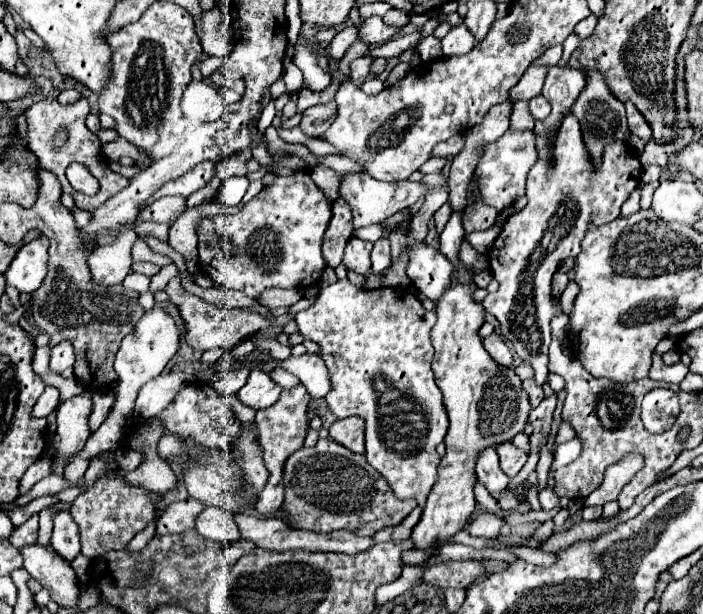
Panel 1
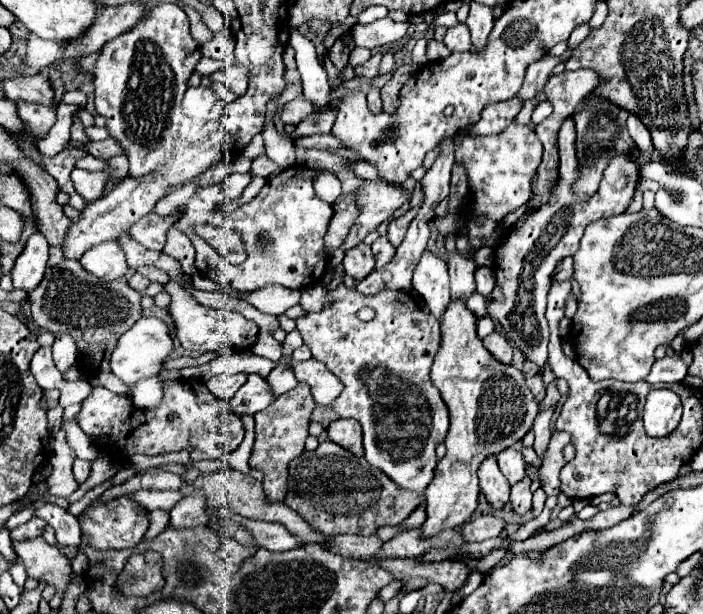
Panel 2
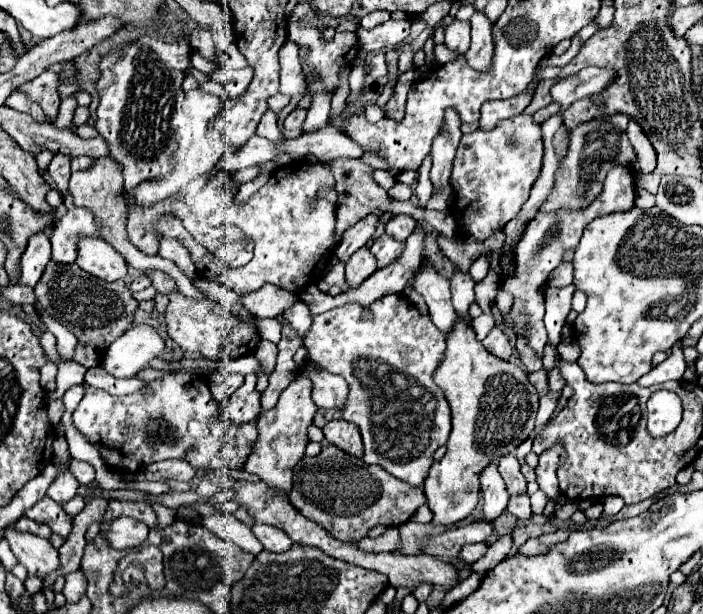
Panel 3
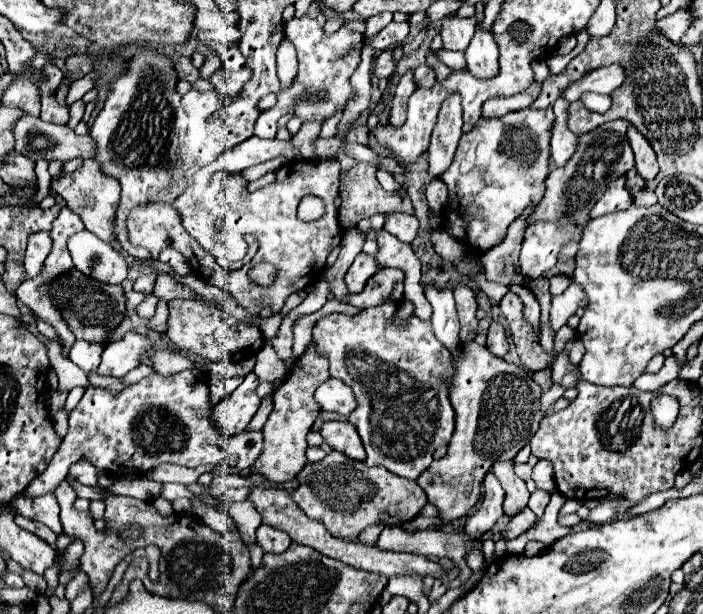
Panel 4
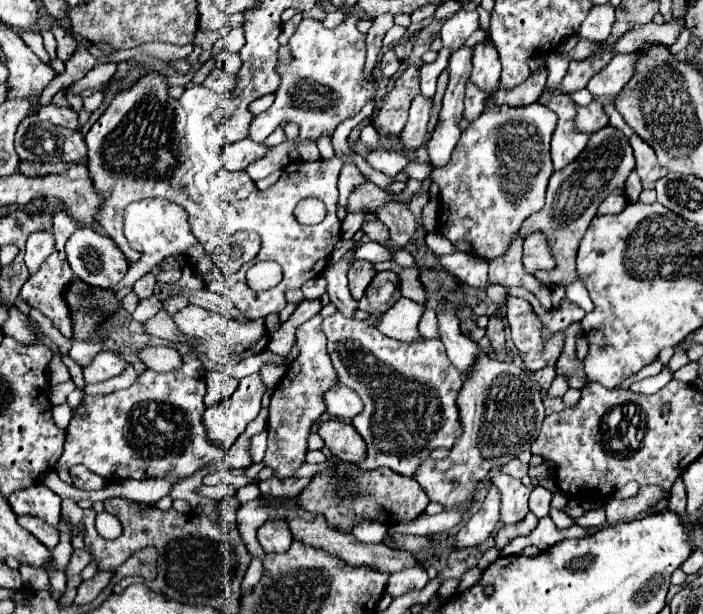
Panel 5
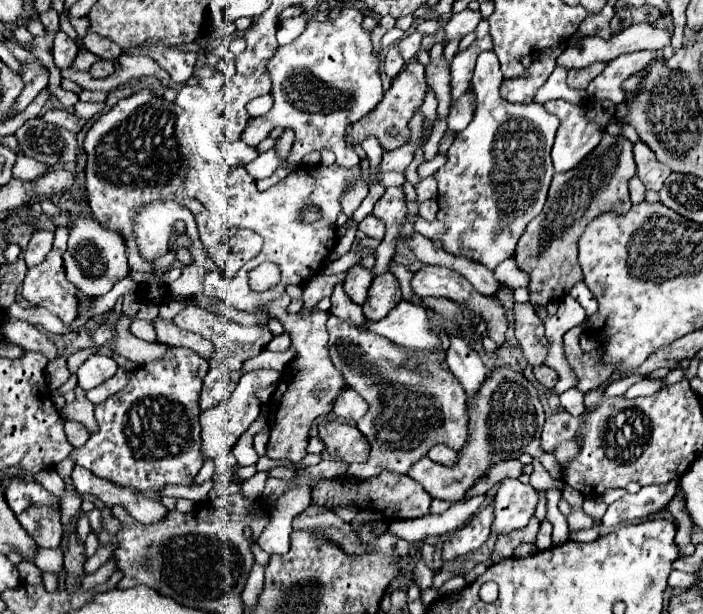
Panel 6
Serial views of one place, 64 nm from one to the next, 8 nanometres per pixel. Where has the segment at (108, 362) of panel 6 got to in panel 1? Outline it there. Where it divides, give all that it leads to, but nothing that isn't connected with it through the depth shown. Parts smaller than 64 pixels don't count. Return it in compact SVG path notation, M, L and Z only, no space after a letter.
M154 306L152 310L148 310L136 324L132 336L122 340L120 350L116 354L114 370L118 372L119 384L114 389L116 397L114 407L110 410L108 418L104 420L104 424L88 438L86 446L80 452L76 452L74 456L92 460L100 452L114 452L120 448L120 442L126 432L126 424L130 422L130 418L134 414L134 400L138 396L138 390L166 368L168 360L178 352L178 348L180 348L180 330L178 330L176 320L168 314L168 310L164 310L160 306Z

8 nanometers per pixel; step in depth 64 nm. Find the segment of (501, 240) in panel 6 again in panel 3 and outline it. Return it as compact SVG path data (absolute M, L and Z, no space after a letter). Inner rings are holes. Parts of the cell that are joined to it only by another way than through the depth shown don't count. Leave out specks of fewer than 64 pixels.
M474 12L470 18L472 24L472 44L466 52L468 64L476 70L484 70L492 58L492 22L486 18L484 12ZM526 114L502 120L492 132L476 130L462 136L452 170L452 186L456 194L450 214L460 222L464 234L484 240L518 214L540 174L542 152L540 124L534 124L532 116Z

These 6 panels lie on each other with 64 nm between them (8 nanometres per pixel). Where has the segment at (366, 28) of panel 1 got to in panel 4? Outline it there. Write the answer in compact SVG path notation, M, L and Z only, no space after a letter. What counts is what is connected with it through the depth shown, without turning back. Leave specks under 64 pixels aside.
M390 22L384 30L380 30L372 40L370 40L370 46L380 52L380 50L386 50L386 48L394 48L394 46L400 46L408 36L408 22Z

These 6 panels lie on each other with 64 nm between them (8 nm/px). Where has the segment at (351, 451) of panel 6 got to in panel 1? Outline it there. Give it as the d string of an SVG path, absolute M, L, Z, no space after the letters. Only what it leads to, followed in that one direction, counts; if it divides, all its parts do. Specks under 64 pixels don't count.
M360 416L336 420L330 426L330 438L334 442L340 442L342 446L346 446L352 452L364 454L364 428L366 428L366 422Z

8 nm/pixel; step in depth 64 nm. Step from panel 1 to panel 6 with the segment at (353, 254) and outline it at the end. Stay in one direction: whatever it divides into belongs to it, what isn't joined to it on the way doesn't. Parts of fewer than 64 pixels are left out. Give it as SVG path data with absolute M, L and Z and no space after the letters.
M354 264L354 266L348 270L346 282L344 282L344 290L348 292L348 296L352 298L352 302L364 304L366 292L368 292L368 286L370 286L372 278L374 278L372 270L366 270L366 268L360 266L360 264Z

